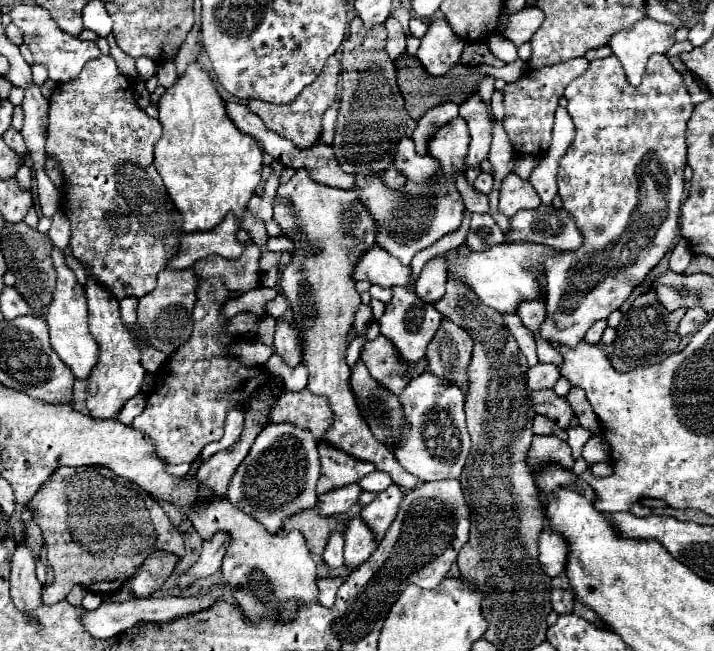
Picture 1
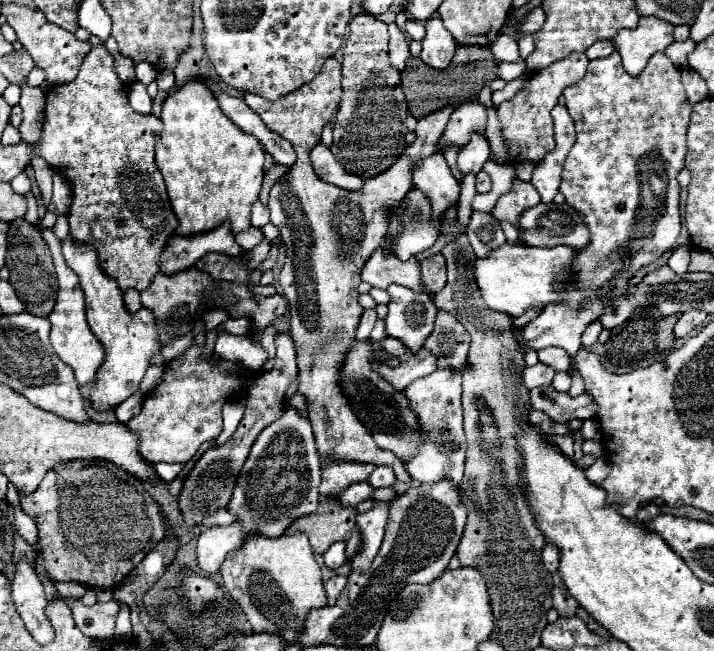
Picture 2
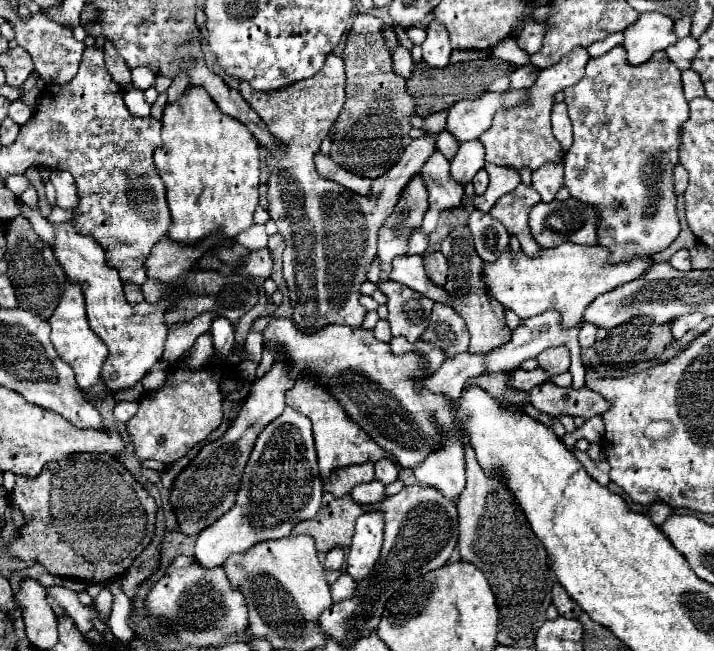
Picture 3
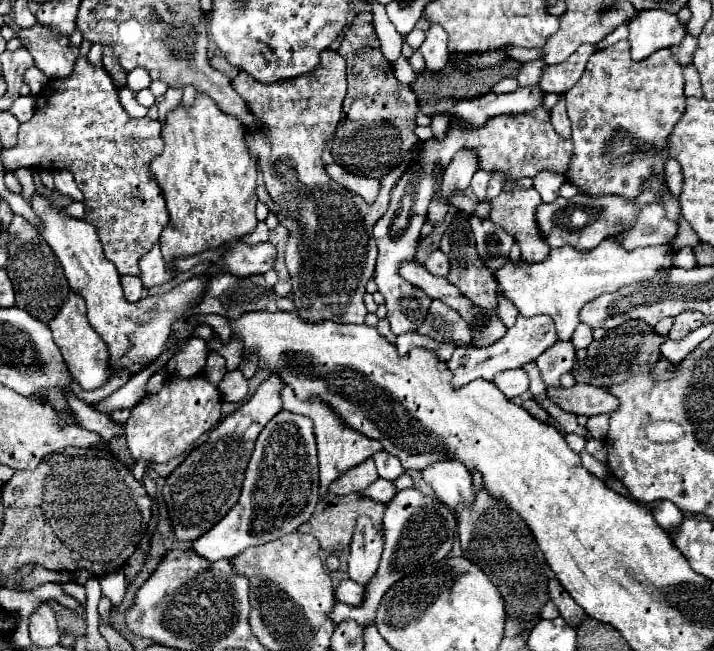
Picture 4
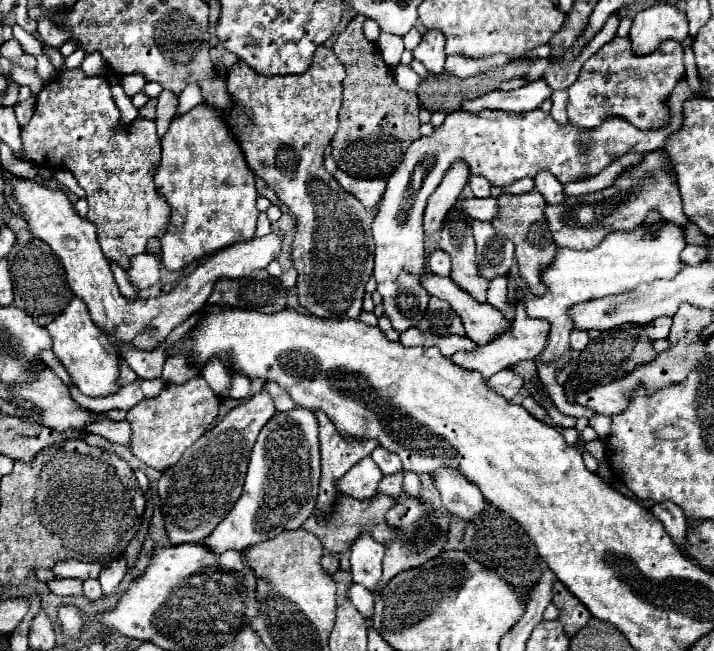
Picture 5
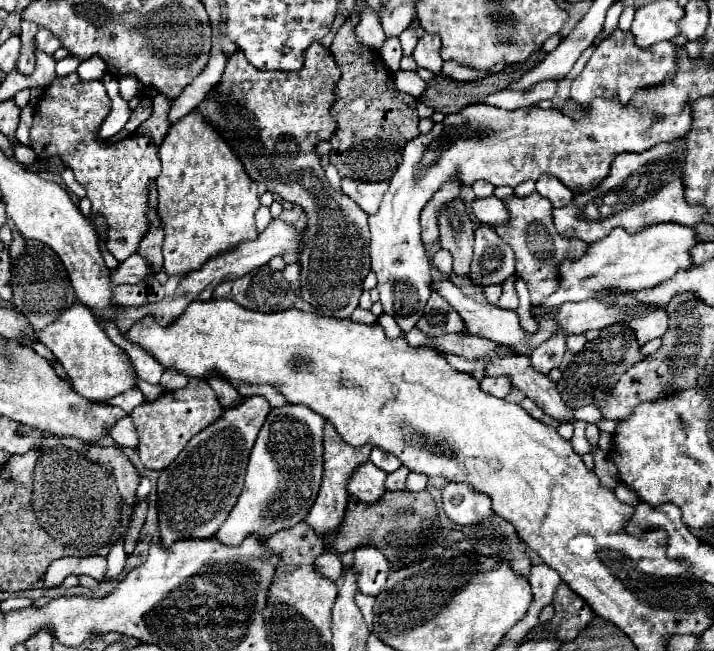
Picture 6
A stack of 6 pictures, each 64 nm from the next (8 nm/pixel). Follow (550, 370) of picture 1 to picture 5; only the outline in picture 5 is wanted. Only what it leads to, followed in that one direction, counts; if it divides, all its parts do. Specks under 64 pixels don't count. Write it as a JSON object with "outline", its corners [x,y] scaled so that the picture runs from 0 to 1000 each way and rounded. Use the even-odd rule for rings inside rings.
{"outline":[[[700,568],[697,575],[692,575],[689,581],[681,584],[681,593],[683,593],[686,599],[692,599],[695,605],[706,608],[709,614],[714,614],[714,611],[731,596],[731,584],[728,584],[720,571]]]}

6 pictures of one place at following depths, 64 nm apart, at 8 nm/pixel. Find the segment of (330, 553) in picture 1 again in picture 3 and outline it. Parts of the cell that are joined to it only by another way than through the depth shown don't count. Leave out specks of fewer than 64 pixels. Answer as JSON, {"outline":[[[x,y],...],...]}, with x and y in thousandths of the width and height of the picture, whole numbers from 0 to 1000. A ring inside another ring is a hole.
{"outline":[[[468,842],[465,848],[457,851],[454,869],[457,869],[459,876],[476,876],[479,866],[482,866],[482,845],[479,845],[479,842]]]}

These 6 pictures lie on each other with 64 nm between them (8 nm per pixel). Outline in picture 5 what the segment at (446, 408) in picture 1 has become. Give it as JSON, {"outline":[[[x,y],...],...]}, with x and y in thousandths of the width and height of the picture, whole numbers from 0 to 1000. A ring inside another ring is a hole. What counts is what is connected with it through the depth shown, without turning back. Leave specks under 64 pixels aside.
{"outline":[[[723,467],[723,488],[720,488],[717,507],[711,513],[706,513],[700,522],[692,522],[683,531],[669,535],[667,541],[639,541],[633,547],[633,556],[641,559],[644,565],[672,570],[678,582],[682,584],[689,575],[706,568],[714,559],[723,559],[723,556],[731,553],[748,553],[751,544],[762,535],[762,525],[768,522],[768,510],[770,510],[770,498],[765,492],[742,488],[737,482],[737,470],[734,467]],[[611,725],[602,728],[608,734],[608,743],[619,762],[619,774],[630,793],[639,793],[644,799],[658,802],[681,780],[681,765],[672,759],[667,743],[650,737],[644,725]]]}

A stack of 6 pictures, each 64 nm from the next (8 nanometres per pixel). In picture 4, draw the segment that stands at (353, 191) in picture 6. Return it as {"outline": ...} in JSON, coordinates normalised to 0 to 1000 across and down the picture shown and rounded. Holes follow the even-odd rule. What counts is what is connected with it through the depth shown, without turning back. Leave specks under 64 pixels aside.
{"outline":[[[462,252],[457,255],[459,267],[465,270],[465,276],[471,276],[473,283],[479,283],[485,292],[507,301],[515,313],[521,313],[532,295],[532,276],[521,276],[521,273],[504,273],[496,267],[487,267],[482,258],[476,258],[473,252]]]}

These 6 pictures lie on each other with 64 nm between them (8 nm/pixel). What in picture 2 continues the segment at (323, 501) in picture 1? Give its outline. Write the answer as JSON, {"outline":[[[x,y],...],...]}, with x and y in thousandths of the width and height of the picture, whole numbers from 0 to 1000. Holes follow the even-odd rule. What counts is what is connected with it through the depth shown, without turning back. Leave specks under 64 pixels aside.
{"outline":[[[504,740],[504,743],[493,743],[493,750],[485,750],[485,756],[479,756],[476,762],[471,762],[473,768],[482,768],[487,777],[501,777],[504,771],[521,765],[524,759],[524,747],[518,747],[515,740]]]}

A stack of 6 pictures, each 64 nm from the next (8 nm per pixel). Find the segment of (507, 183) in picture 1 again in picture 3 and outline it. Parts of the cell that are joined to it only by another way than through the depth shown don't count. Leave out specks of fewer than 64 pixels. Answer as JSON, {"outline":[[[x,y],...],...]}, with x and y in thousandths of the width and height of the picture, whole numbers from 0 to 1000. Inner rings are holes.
{"outline":[[[725,283],[717,295],[697,304],[697,310],[686,320],[686,332],[700,338],[706,350],[728,369],[731,387],[742,396],[756,390],[756,378],[745,363],[742,344],[739,344],[739,335],[742,335],[739,329],[745,316],[751,316],[754,310],[756,310],[756,298],[745,286]]]}

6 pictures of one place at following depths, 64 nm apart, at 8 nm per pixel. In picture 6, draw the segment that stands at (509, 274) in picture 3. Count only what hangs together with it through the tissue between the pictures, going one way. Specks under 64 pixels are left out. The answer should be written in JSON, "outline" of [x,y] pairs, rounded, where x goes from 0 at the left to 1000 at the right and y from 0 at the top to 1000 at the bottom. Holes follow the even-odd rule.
{"outline":[[[916,344],[896,359],[880,359],[871,350],[857,353],[846,369],[829,375],[824,387],[804,402],[790,399],[784,409],[784,442],[768,455],[756,470],[745,473],[748,482],[762,482],[779,476],[790,464],[812,464],[843,445],[902,445],[924,439],[927,433],[947,424],[950,415],[964,415],[969,409],[966,384],[978,375],[978,359],[972,350],[958,344]],[[779,513],[773,516],[770,522],[765,522],[762,528],[756,528],[742,553],[745,553],[745,562],[751,562],[756,571],[768,575],[773,565],[782,565],[784,562],[784,553],[793,541],[793,516],[790,513]]]}

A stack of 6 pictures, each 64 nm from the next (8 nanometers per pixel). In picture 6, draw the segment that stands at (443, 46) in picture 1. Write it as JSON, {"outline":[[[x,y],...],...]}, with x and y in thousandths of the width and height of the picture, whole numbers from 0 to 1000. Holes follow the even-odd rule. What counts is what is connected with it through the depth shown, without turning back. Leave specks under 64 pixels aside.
{"outline":[[[594,52],[583,74],[580,74],[580,92],[588,104],[599,104],[605,111],[616,111],[619,104],[619,89],[616,89],[616,58],[613,55],[602,55],[602,52]]]}

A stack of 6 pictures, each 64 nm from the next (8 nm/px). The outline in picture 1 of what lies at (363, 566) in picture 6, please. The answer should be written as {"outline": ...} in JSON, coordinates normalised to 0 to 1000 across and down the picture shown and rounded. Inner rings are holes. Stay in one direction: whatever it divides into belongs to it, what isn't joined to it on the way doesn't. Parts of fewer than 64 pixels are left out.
{"outline":[[[549,743],[543,753],[538,753],[535,759],[529,759],[529,765],[524,771],[518,771],[515,777],[507,780],[504,796],[513,802],[513,808],[524,820],[527,836],[535,833],[543,808],[549,805],[563,762],[566,762],[563,753],[555,743]]]}

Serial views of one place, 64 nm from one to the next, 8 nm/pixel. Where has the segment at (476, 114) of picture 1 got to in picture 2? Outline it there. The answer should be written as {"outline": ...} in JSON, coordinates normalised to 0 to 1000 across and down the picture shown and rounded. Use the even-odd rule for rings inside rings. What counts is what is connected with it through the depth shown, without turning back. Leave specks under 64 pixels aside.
{"outline":[[[661,209],[661,215],[647,224],[641,237],[641,258],[653,267],[669,267],[675,261],[675,252],[686,243],[686,221],[678,209]]]}

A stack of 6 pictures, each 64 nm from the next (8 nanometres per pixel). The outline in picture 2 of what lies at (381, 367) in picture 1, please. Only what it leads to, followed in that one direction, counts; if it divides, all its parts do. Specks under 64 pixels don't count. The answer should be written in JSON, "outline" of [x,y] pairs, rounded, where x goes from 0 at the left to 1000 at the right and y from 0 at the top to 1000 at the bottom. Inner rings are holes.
{"outline":[[[538,519],[535,525],[527,525],[529,535],[538,535],[546,547],[563,553],[563,559],[557,565],[543,565],[535,562],[535,578],[541,584],[549,584],[549,590],[555,590],[560,599],[569,596],[571,590],[577,590],[583,581],[599,578],[611,568],[611,547],[605,547],[599,541],[599,535],[588,535],[585,544],[580,544],[574,535],[566,535],[563,525],[552,522],[552,519]]]}

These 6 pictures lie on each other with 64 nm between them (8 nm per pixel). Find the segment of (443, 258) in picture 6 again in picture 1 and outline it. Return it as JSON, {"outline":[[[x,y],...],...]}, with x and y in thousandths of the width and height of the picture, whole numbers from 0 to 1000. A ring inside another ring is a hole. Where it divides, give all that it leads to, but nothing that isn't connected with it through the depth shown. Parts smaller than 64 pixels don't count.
{"outline":[[[616,393],[599,399],[583,430],[583,442],[580,449],[608,467],[611,461],[616,461],[616,455],[622,455],[622,442],[625,442],[625,406]]]}

